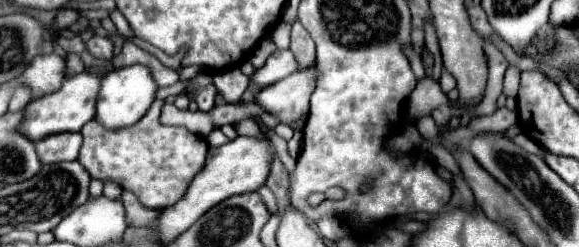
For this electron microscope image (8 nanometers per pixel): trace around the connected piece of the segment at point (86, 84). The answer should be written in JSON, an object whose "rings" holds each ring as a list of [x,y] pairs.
{"rings":[[[83,71],[75,77],[67,77],[59,91],[43,95],[43,97],[27,103],[27,107],[23,109],[23,121],[17,127],[19,133],[35,143],[35,141],[41,141],[43,137],[49,137],[49,135],[55,135],[55,133],[81,131],[81,127],[87,121],[91,121],[93,115],[95,115],[97,91],[99,91],[99,77],[97,75],[91,75],[91,73]]]}

